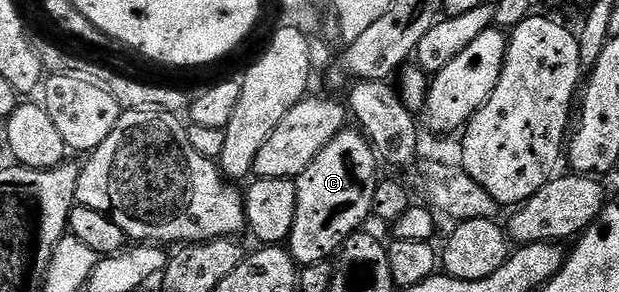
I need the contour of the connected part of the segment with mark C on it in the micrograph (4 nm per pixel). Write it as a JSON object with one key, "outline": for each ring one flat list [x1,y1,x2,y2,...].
{"outline":[[347,128,308,164,298,179,296,220,288,239,290,255,299,267,333,259,353,234,359,233,371,217,372,196,380,175,380,159,366,138,357,129]]}

